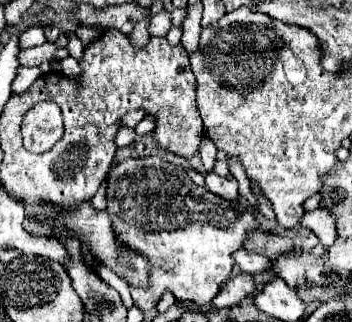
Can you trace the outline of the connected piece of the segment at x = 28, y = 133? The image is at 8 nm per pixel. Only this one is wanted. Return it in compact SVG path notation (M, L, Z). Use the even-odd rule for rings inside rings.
M40 102L24 114L22 138L24 148L34 154L48 152L62 136L62 112L58 104Z

